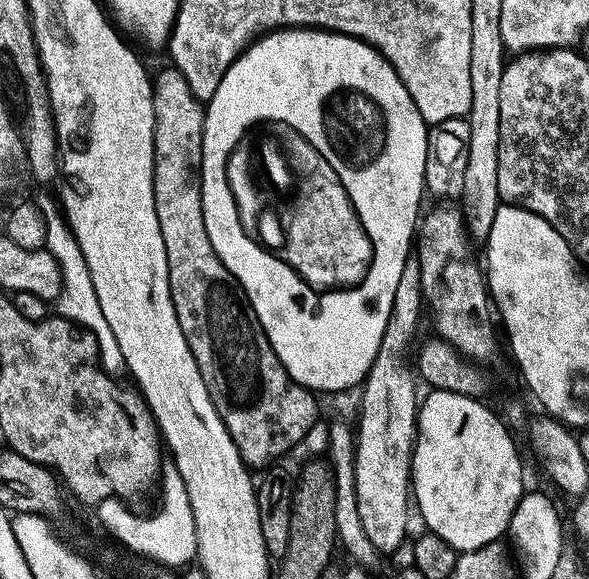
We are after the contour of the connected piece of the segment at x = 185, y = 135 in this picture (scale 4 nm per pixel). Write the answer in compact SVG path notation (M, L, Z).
M167 68L153 83L154 87L154 115L156 116L156 128L154 129L154 195L156 196L156 212L160 220L160 232L164 236L164 248L168 252L168 268L170 269L170 287L172 288L173 304L176 308L176 316L180 320L180 328L188 340L188 348L192 348L192 356L196 356L196 364L202 373L202 379L212 396L212 404L220 412L236 448L242 453L242 459L247 467L270 466L277 458L285 456L289 450L294 450L310 434L310 429L318 422L318 402L313 393L303 388L300 384L290 381L290 373L282 367L280 359L274 355L274 349L266 333L263 332L258 320L254 316L250 303L246 301L241 286L235 282L234 277L224 268L220 256L216 256L216 248L212 248L212 240L208 240L208 228L204 224L204 196L202 195L202 144L204 142L204 124L206 123L206 111L203 103L190 90L185 76L179 74L173 68Z

